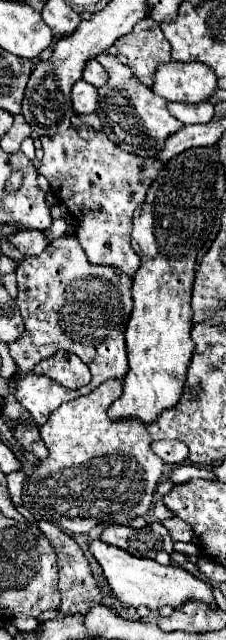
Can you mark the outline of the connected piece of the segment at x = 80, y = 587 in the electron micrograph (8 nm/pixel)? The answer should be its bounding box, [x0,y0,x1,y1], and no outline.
[38,520,102,614]

